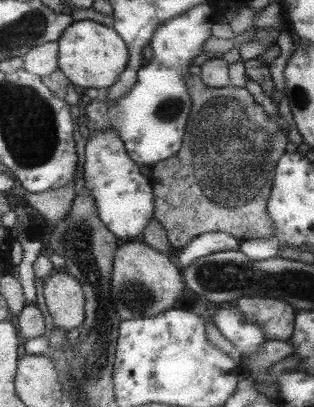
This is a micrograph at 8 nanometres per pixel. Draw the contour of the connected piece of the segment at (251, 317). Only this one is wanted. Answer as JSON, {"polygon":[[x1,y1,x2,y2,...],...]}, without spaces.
{"polygon":[[242,297,234,303,246,321,258,323,265,339,289,340,296,331,298,310,281,299]]}

